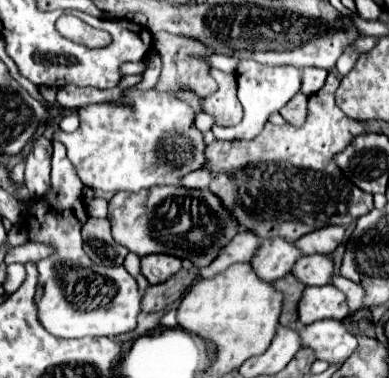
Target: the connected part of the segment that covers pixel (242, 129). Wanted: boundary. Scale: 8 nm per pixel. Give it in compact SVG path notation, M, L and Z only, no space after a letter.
M240 61L236 67L238 77L238 99L244 107L244 119L234 127L218 127L212 129L214 137L220 141L232 141L232 139L254 139L266 125L268 117L276 111L280 111L298 91L302 83L302 71L290 65L262 65L256 61Z

